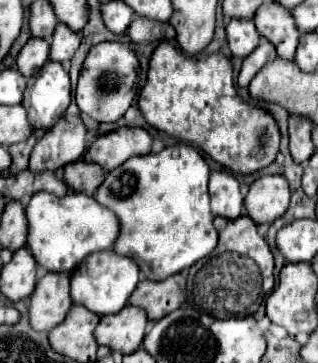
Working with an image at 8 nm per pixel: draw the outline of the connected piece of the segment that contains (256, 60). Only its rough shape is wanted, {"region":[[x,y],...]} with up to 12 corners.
{"region":[[263,38],[243,60],[237,84],[247,86],[273,56],[275,46]]}

